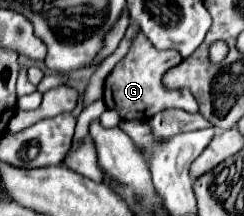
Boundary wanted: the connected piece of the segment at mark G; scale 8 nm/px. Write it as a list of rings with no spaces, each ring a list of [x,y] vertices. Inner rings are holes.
[[[139,29],[137,35],[133,37],[129,53],[113,67],[113,71],[105,79],[103,99],[107,109],[115,109],[121,115],[121,119],[127,121],[129,119],[147,121],[155,113],[171,107],[181,107],[185,111],[197,113],[197,101],[189,89],[167,89],[163,85],[163,75],[181,61],[183,57],[177,51],[155,51],[155,47],[151,47],[151,41],[147,41],[143,31]]]

